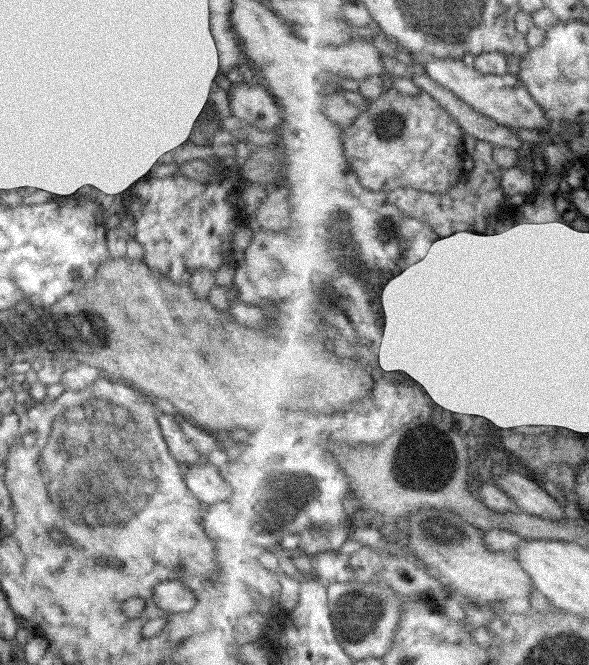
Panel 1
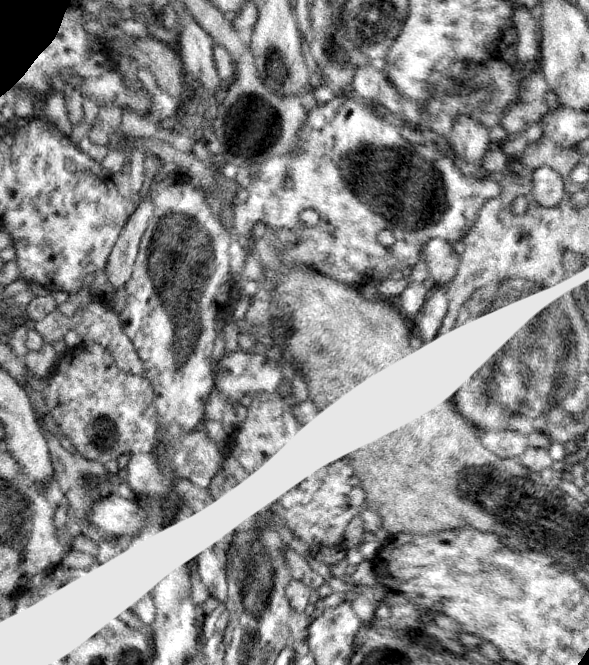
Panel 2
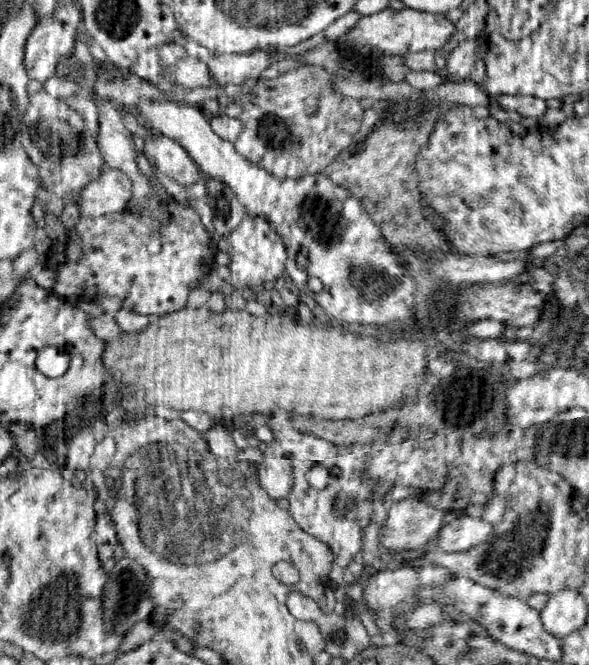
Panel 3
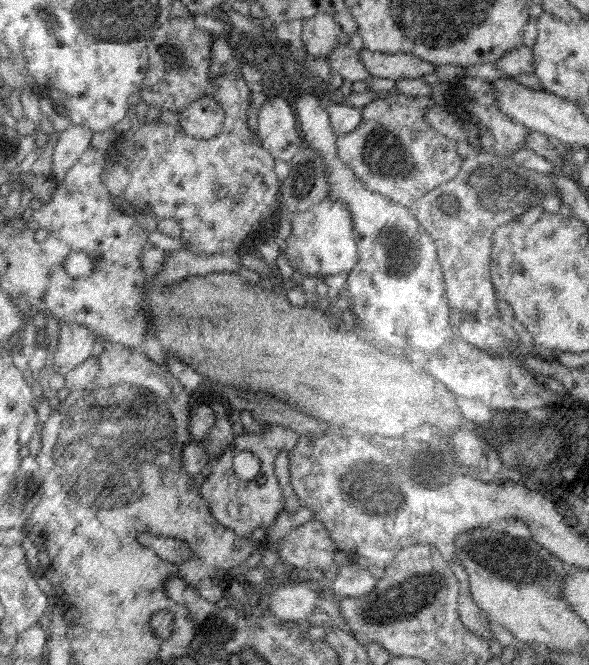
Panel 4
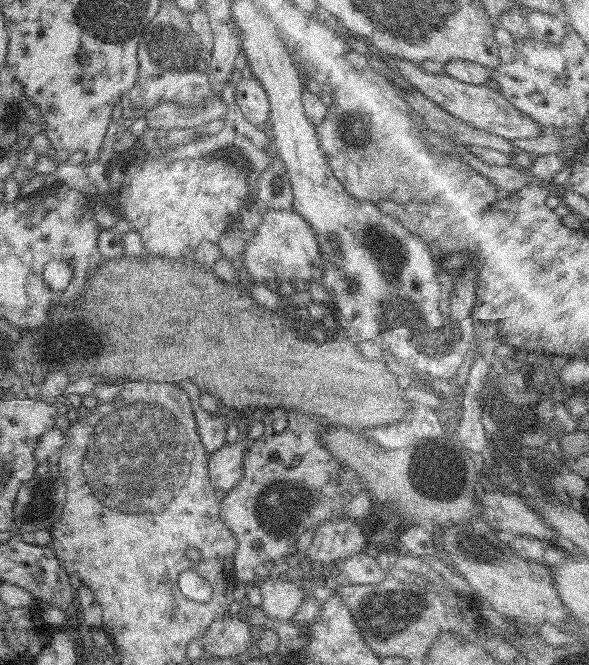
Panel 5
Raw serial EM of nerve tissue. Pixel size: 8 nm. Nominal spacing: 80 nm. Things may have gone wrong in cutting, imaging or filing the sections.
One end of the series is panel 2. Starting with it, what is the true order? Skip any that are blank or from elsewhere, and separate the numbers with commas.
2, 1, 5, 3, 4

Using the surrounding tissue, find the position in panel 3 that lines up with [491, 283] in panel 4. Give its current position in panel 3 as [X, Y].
[429, 211]

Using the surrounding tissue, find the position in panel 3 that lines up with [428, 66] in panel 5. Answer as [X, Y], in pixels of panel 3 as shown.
[334, 23]

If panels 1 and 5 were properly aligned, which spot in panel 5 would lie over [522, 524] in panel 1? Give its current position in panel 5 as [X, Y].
[539, 540]

